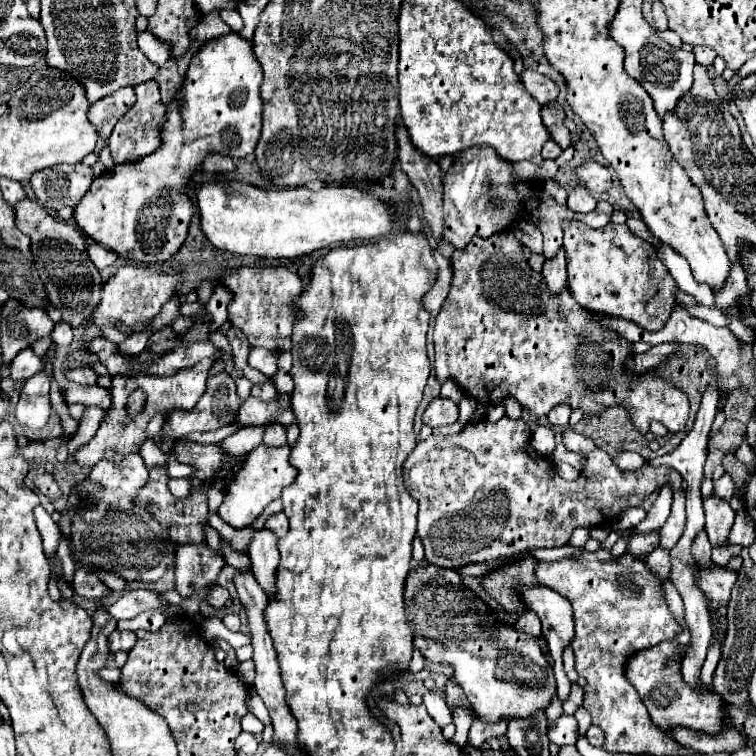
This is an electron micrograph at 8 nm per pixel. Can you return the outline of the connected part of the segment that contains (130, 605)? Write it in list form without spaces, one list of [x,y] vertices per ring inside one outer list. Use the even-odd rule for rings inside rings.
[[[129,589],[111,607],[109,615],[115,619],[133,619],[143,611],[161,607],[159,597],[149,589]]]

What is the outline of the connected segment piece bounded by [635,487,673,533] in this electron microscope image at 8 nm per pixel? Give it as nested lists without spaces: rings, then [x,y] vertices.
[[[663,487],[659,491],[657,501],[653,503],[653,507],[647,511],[647,517],[635,527],[635,531],[639,533],[649,533],[649,531],[657,531],[665,525],[669,513],[671,513],[671,503],[673,503],[673,493],[669,487]]]

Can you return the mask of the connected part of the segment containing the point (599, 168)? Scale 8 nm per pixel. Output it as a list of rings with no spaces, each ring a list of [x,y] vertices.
[[[587,161],[585,165],[577,167],[577,175],[579,175],[581,183],[593,193],[605,193],[613,183],[609,169],[605,169],[603,165],[599,165],[595,161]]]

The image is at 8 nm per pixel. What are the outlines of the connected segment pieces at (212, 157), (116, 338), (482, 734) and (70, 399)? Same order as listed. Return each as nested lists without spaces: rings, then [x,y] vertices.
[[[209,153],[209,155],[205,157],[205,161],[203,161],[203,169],[205,169],[205,171],[217,173],[217,171],[221,171],[221,167],[223,167],[223,171],[233,171],[233,169],[235,169],[231,157],[223,157],[223,155],[219,155],[219,153]]]
[[[105,325],[101,328],[102,337],[115,343],[122,343],[128,336],[119,331],[116,328],[113,328],[111,325]]]
[[[475,718],[468,733],[468,742],[474,747],[479,747],[488,739],[505,735],[507,727],[508,724],[505,721],[488,724]]]
[[[69,383],[67,389],[63,391],[63,399],[67,405],[73,403],[81,403],[85,407],[101,407],[105,413],[111,405],[111,393],[105,387],[99,385],[77,385],[77,383]]]

